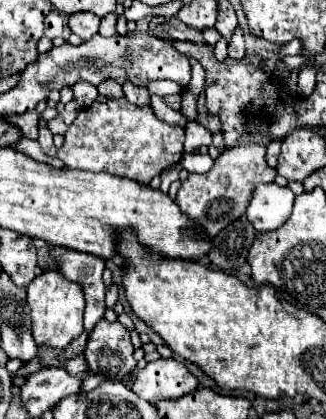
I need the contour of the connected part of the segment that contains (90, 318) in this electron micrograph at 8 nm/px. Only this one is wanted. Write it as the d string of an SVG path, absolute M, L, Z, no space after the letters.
M51 245L49 253L51 253L51 257L53 257L55 261L59 261L59 263L55 265L55 269L61 273L61 277L65 277L67 281L79 283L81 289L83 289L83 293L85 293L85 301L87 301L87 307L85 307L85 329L83 329L83 333L79 335L79 339L75 339L75 341L61 353L62 356L60 360L68 361L75 359L75 355L81 355L81 353L85 351L89 333L93 331L95 323L103 317L103 311L105 311L105 283L103 283L103 279L101 279L101 273L103 273L103 269L105 269L105 261L99 259L99 257L95 257L95 255L91 255L91 253L81 253L81 251L73 251L73 249L67 249L67 247L55 247L55 245Z

